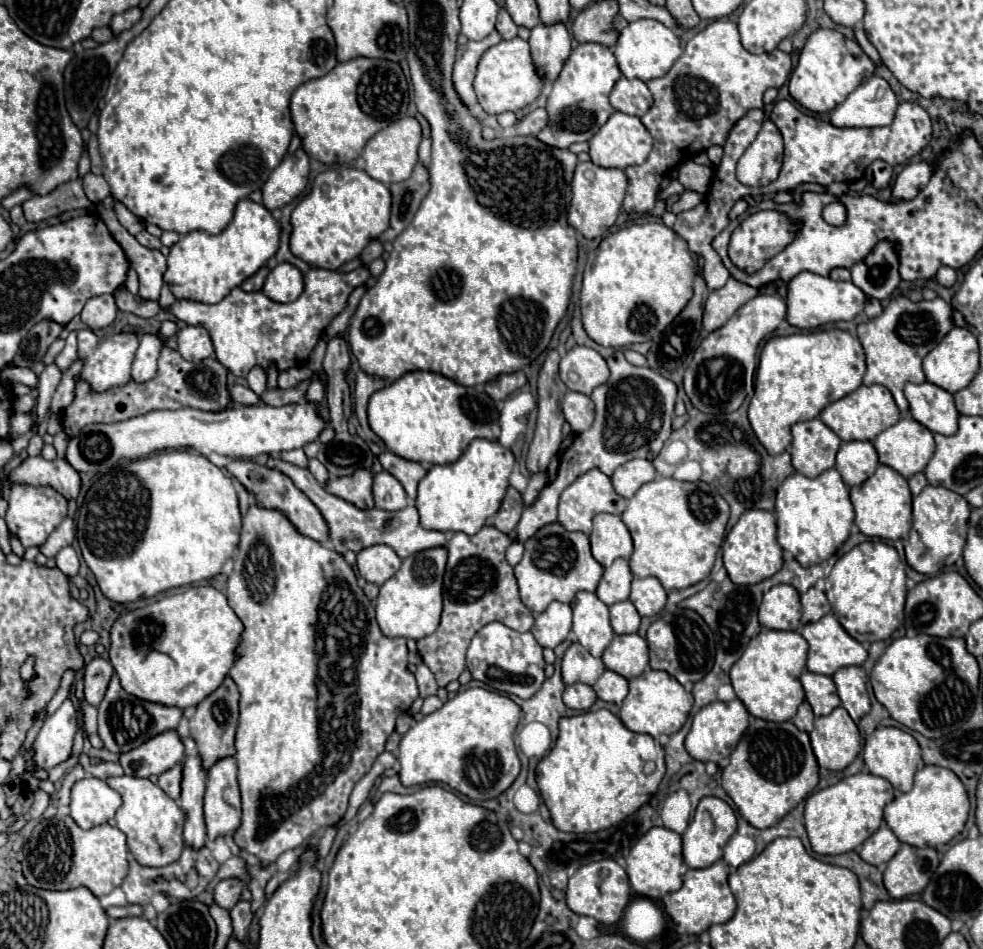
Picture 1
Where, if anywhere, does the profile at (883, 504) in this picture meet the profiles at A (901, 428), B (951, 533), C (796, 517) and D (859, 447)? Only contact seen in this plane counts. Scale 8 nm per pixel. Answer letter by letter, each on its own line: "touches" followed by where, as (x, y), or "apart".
A: touches (894, 470)
B: touches (912, 517)
C: touches (852, 507)
D: touches (866, 478)

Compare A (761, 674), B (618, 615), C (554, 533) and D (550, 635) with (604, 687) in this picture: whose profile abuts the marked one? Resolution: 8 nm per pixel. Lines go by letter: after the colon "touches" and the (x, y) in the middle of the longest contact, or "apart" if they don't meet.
A: apart
B: apart
C: apart
D: apart

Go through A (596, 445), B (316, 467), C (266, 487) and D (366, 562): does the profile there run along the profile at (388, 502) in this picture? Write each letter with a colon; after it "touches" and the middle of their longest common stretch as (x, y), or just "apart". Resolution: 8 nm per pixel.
A: apart
B: apart
C: apart
D: apart

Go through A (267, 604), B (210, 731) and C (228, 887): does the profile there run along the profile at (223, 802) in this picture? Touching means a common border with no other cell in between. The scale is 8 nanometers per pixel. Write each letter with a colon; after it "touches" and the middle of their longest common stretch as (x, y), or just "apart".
A: touches (240, 794)
B: touches (220, 759)
C: apart

